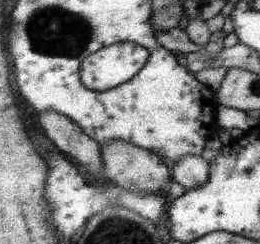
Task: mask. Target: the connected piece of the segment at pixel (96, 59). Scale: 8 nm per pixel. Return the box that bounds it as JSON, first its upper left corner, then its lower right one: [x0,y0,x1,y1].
[82,41,151,91]

